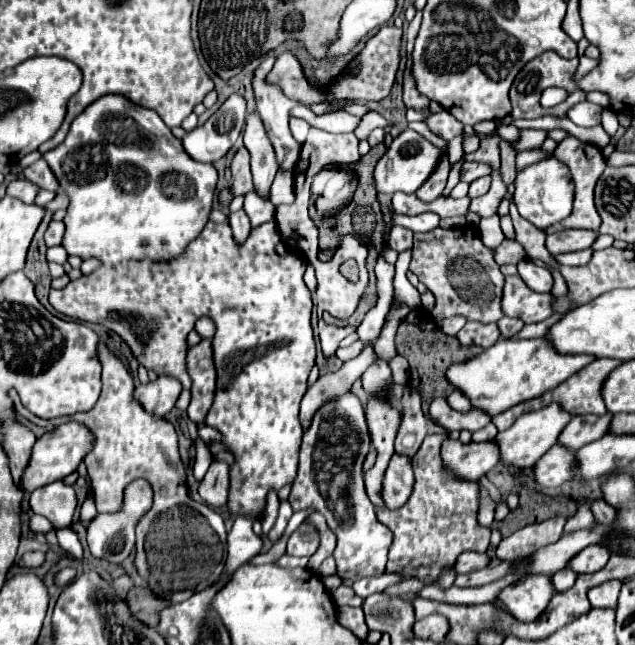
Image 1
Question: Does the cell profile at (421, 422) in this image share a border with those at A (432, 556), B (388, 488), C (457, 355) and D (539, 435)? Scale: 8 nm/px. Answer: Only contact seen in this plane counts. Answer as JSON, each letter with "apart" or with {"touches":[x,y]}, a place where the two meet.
{"A":{"touches":[424,437]},"B":{"touches":[403,454]},"C":{"touches":[420,401]},"D":"apart"}

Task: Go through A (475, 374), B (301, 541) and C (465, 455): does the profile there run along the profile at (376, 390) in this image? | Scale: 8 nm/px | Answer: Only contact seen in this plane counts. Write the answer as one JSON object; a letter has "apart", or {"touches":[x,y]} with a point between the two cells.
{"A":"apart","B":"apart","C":"apart"}

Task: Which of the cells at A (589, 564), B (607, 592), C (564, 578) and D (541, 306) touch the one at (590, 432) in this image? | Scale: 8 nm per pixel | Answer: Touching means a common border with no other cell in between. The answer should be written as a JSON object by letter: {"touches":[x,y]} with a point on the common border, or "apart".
{"A":"apart","B":"apart","C":"apart","D":"apart"}

